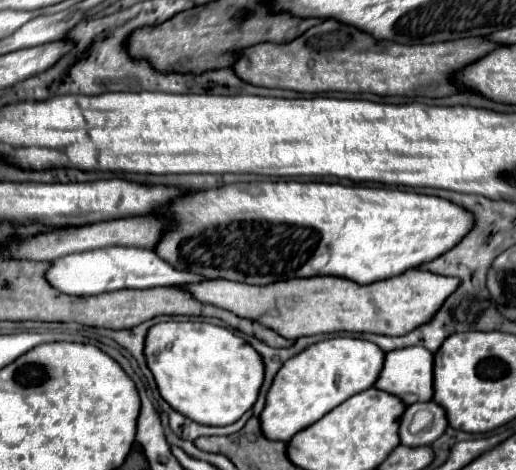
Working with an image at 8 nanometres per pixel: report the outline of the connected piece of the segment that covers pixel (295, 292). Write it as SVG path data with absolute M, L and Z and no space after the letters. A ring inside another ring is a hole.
M411 269L403 275L359 285L345 277L317 275L307 279L287 279L269 285L247 285L235 281L203 281L185 285L195 299L215 307L233 311L239 317L263 321L285 339L299 339L319 333L379 333L379 335L407 335L413 329L429 323L443 307L445 299L461 285L457 277L445 277L423 269Z

